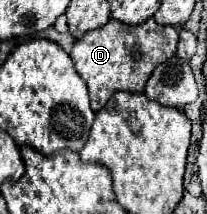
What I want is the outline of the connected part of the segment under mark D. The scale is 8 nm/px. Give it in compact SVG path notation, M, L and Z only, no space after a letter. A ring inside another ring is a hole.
M111 19L105 27L85 33L83 39L75 41L71 59L77 73L85 79L91 97L91 109L97 113L117 91L143 93L145 83L153 69L175 55L177 51L177 29L171 25L157 25L155 19L149 19L141 25L125 25Z

